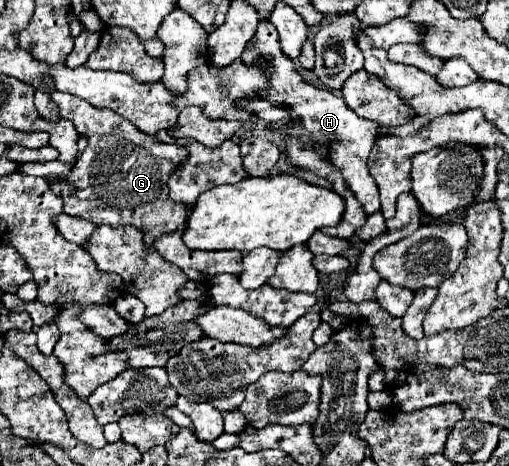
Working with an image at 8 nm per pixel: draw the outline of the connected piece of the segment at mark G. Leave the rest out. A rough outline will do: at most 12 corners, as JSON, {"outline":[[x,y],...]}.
{"outline":[[46,92],[88,146],[64,212],[96,226],[182,230],[168,178],[188,160],[128,120]]}

